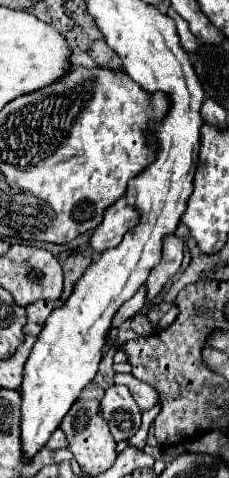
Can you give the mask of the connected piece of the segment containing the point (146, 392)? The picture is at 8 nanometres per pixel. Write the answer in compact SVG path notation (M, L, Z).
M116 374L116 376L114 376L114 382L128 386L130 394L134 396L136 404L138 404L142 410L150 410L150 408L156 406L158 400L160 400L158 390L156 390L154 386L138 380L138 378L134 378L132 374Z

